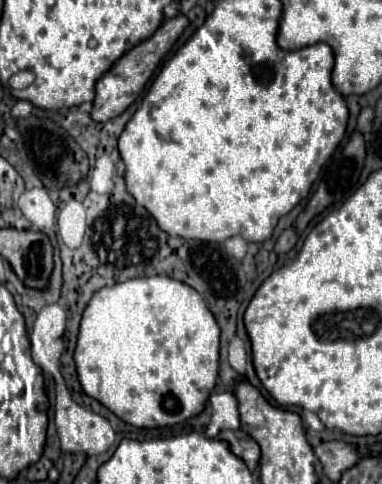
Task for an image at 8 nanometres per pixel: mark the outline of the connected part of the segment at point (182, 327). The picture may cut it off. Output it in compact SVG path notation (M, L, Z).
M153 275L153 277L135 277L129 281L119 281L111 287L101 287L99 291L93 293L91 301L87 303L83 317L81 317L81 325L79 325L79 335L77 335L77 345L75 345L75 367L77 367L77 377L79 383L83 387L83 391L97 399L99 403L103 403L107 409L111 409L117 417L123 417L125 423L131 423L135 427L165 427L165 425L175 425L181 423L189 417L195 417L201 413L203 403L207 399L207 395L213 391L215 381L217 381L217 369L219 369L219 325L213 317L213 313L209 311L205 299L191 287L185 285L173 277L167 275Z

